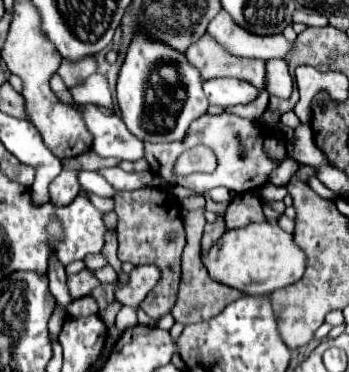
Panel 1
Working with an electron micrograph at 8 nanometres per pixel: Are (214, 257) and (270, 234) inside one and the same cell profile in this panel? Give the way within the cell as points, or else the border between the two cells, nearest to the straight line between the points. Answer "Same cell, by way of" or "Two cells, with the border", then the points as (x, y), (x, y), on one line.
Same cell, by way of (215, 266)

